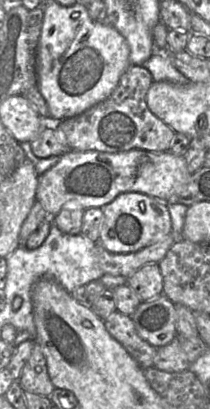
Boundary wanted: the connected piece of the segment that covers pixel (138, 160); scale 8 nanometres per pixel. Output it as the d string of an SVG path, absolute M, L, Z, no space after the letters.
M134 149L107 153L71 150L39 176L36 201L42 205L49 217L57 215L65 206L75 206L83 210L103 208L118 195L127 192L146 194L167 202L172 195L181 191L190 176L185 158L170 151L154 153Z

